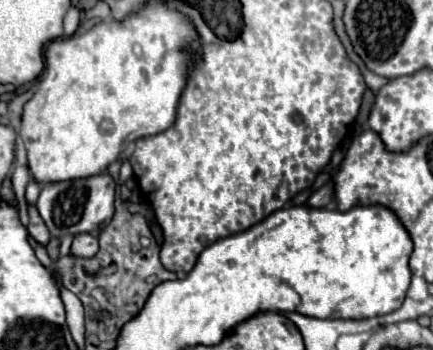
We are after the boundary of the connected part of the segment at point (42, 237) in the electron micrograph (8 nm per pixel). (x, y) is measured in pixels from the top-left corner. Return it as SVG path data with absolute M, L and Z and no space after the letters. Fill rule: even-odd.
M29 207L29 225L27 225L27 229L29 229L29 235L39 243L39 245L47 245L49 243L49 231L47 231L47 227L45 227L45 223L43 223L43 219L39 217L39 213L37 213L37 209L35 207Z

